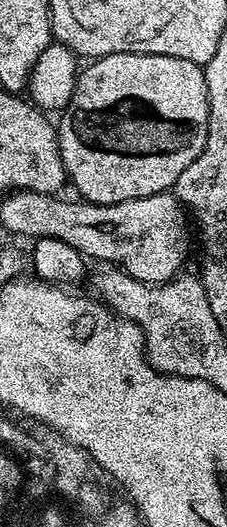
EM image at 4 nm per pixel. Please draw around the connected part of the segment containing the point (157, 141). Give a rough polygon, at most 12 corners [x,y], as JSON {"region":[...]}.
{"region":[[112,54],[60,115],[86,202],[172,191],[209,131],[205,71]]}

